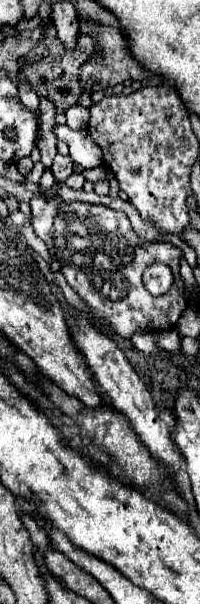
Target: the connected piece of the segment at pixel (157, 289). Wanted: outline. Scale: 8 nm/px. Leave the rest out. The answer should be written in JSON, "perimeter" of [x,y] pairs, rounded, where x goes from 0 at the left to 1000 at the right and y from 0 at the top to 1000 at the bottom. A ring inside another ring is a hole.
{"perimeter":[[[785,434],[725,445],[710,465],[720,475],[730,475],[760,488],[820,488],[820,485],[840,485],[850,475],[870,472],[870,459],[860,459],[855,445]]]}

